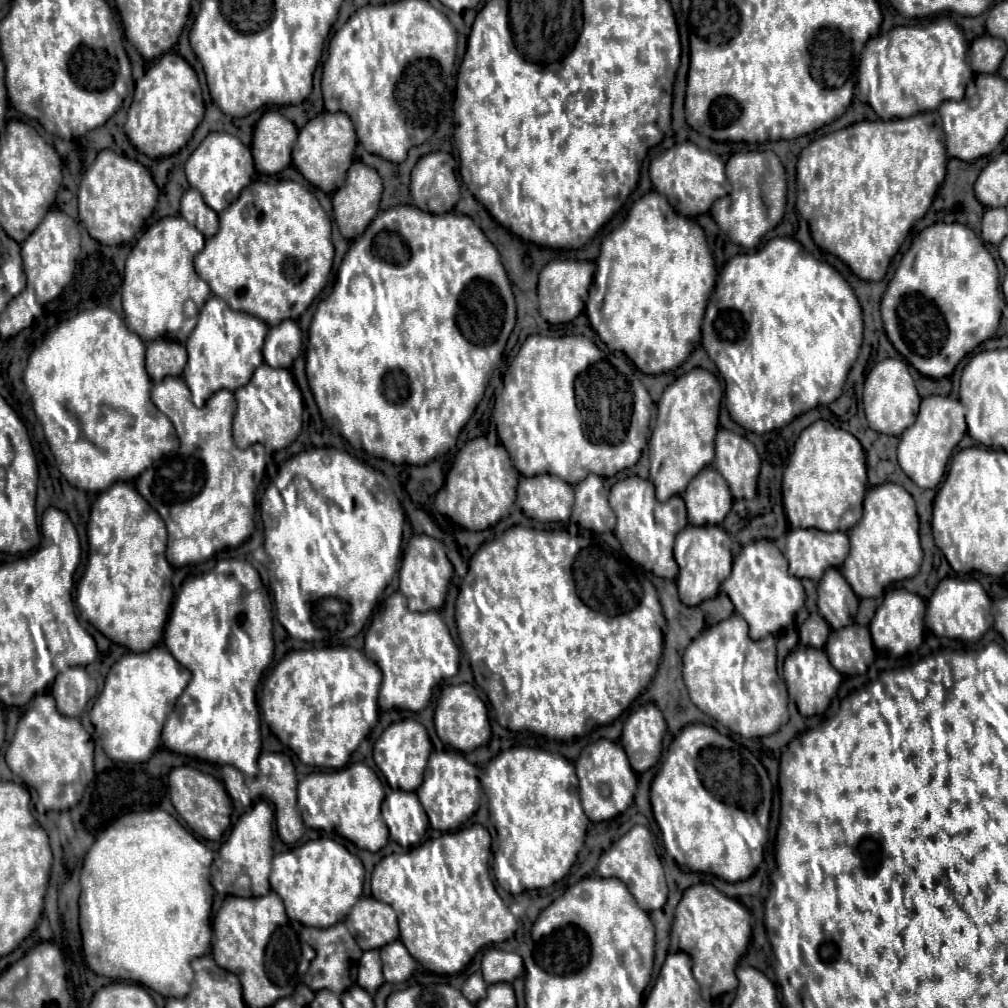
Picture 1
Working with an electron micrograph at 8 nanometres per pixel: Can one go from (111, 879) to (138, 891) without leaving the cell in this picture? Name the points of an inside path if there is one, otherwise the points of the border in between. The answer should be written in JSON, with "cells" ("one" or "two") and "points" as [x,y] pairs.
{"cells":"one","points":[[112,882]]}

